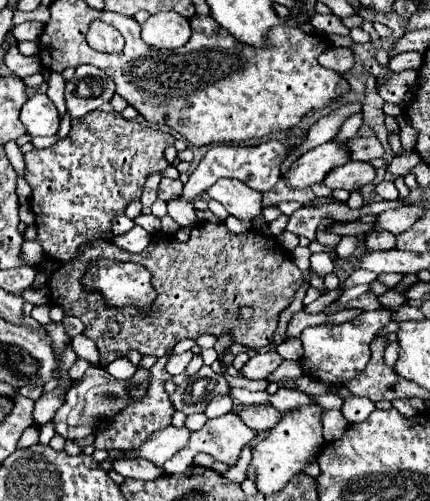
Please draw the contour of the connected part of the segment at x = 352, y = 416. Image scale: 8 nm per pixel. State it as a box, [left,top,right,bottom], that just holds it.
[341,396,375,424]

